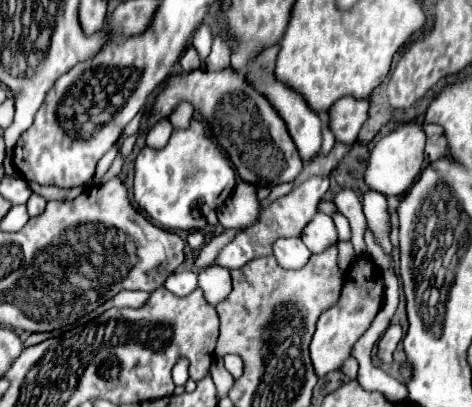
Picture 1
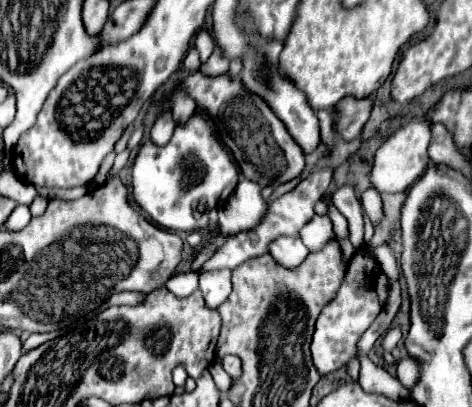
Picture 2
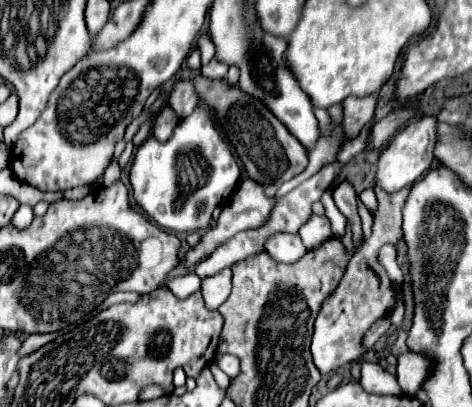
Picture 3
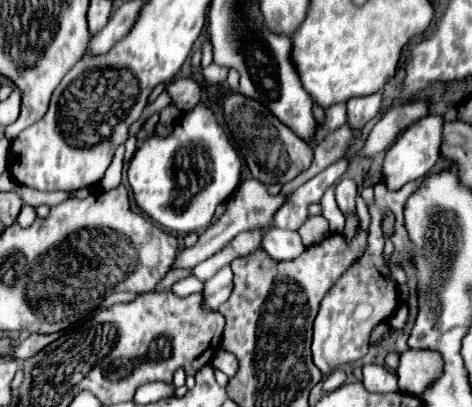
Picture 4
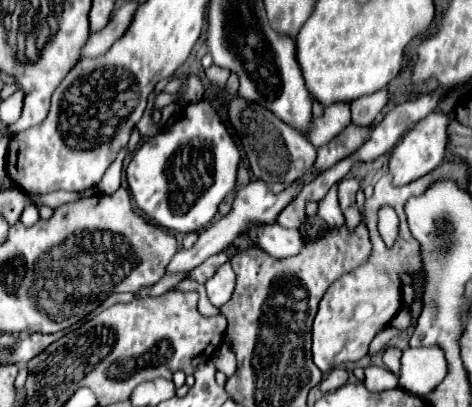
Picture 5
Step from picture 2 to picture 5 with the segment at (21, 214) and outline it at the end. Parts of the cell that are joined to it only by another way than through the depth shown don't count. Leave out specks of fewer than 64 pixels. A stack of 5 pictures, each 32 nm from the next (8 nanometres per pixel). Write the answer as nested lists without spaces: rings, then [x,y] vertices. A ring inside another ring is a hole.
[[[30,204],[30,206],[24,210],[22,218],[20,218],[20,222],[22,222],[24,226],[34,226],[38,220],[40,220],[40,214],[38,214],[38,206],[34,206],[34,204]]]

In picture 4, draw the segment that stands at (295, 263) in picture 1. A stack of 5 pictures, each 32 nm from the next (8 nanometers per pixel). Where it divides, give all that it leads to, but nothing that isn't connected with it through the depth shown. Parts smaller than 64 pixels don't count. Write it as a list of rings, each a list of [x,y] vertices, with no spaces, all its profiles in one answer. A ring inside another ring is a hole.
[[[268,228],[262,234],[260,246],[274,258],[274,260],[292,260],[304,252],[304,242],[296,230],[282,230],[282,228]]]

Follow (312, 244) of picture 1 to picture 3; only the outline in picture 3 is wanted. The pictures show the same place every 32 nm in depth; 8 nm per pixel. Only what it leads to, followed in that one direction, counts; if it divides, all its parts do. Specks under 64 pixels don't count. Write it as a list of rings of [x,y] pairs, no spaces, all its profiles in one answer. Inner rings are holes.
[[[312,216],[302,228],[300,228],[300,238],[304,242],[304,246],[308,250],[318,248],[324,240],[332,238],[332,230],[330,230],[330,222],[326,216]]]

